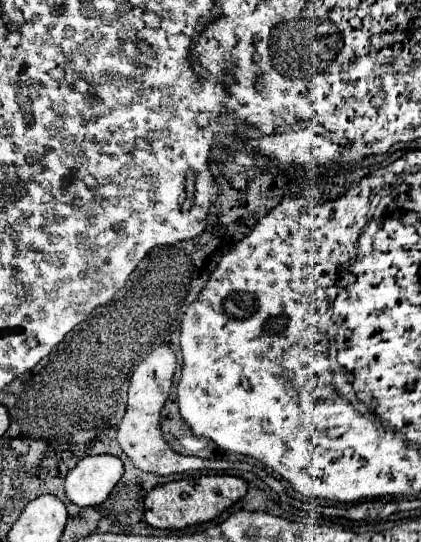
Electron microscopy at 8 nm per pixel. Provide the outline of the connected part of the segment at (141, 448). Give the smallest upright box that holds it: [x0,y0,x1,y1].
[118,344,208,476]

